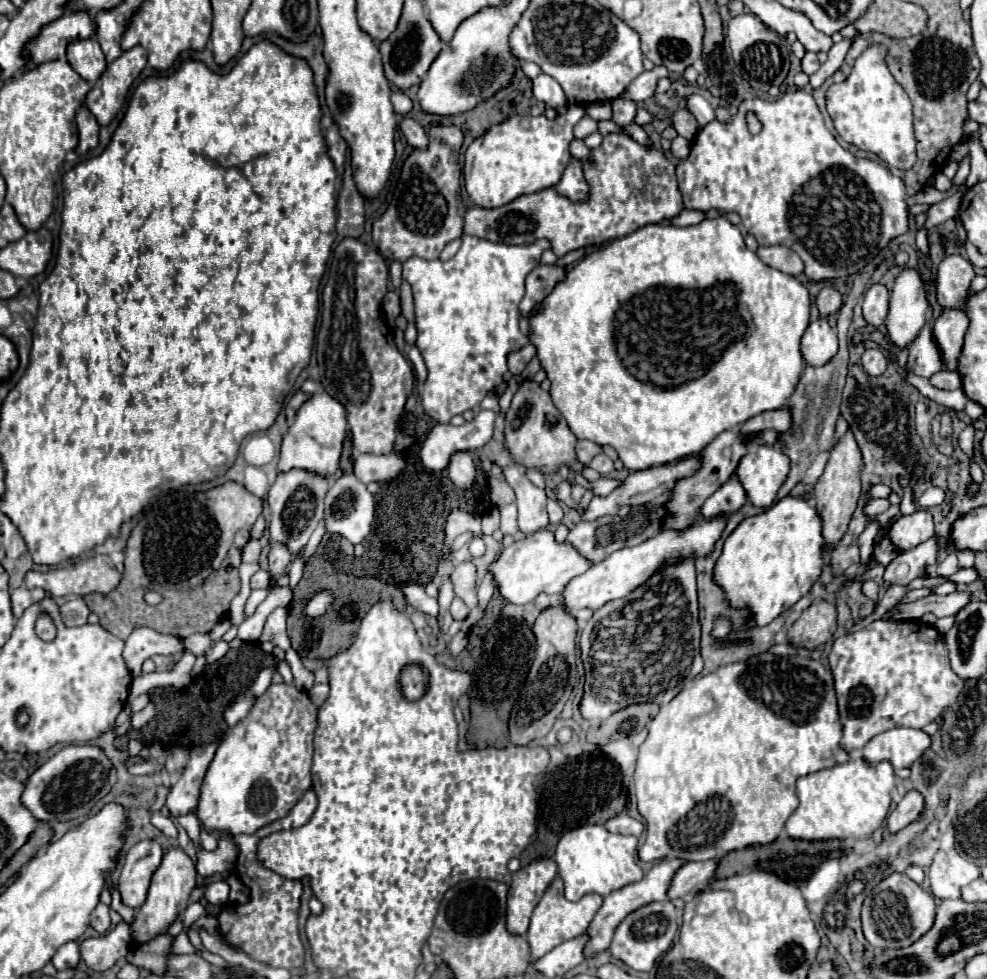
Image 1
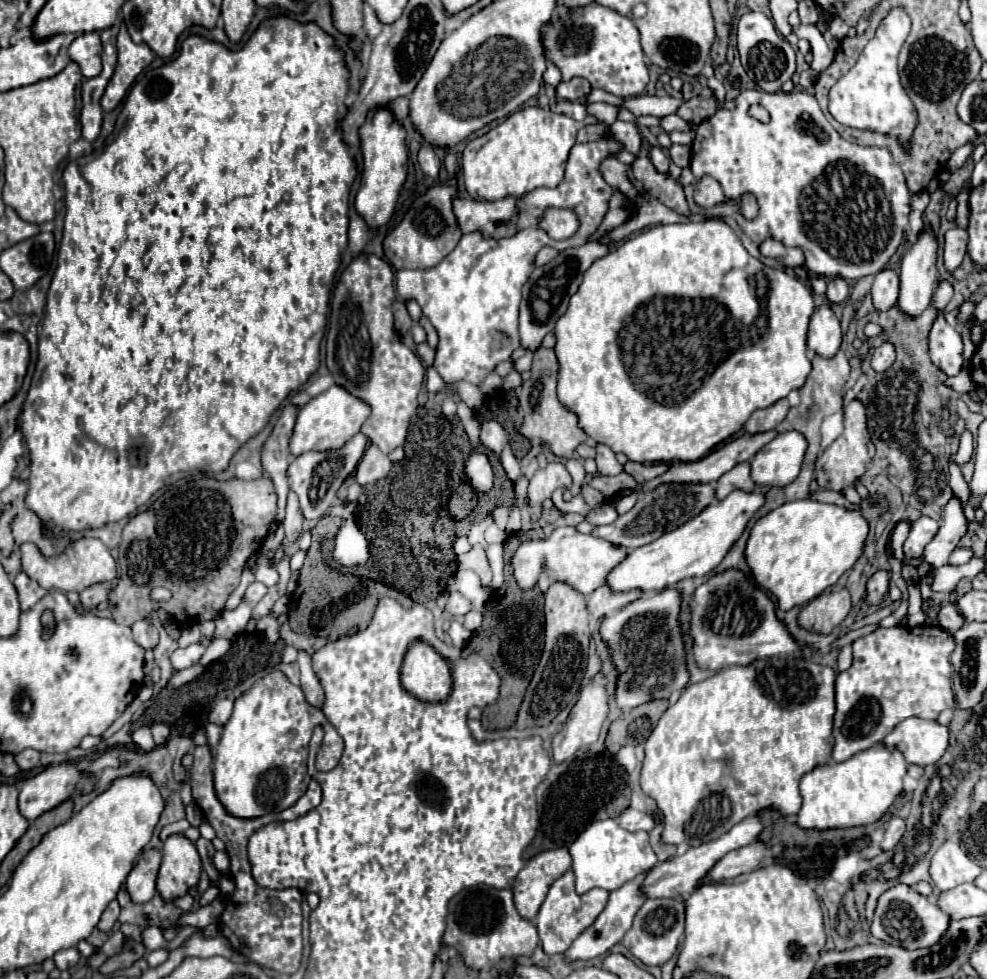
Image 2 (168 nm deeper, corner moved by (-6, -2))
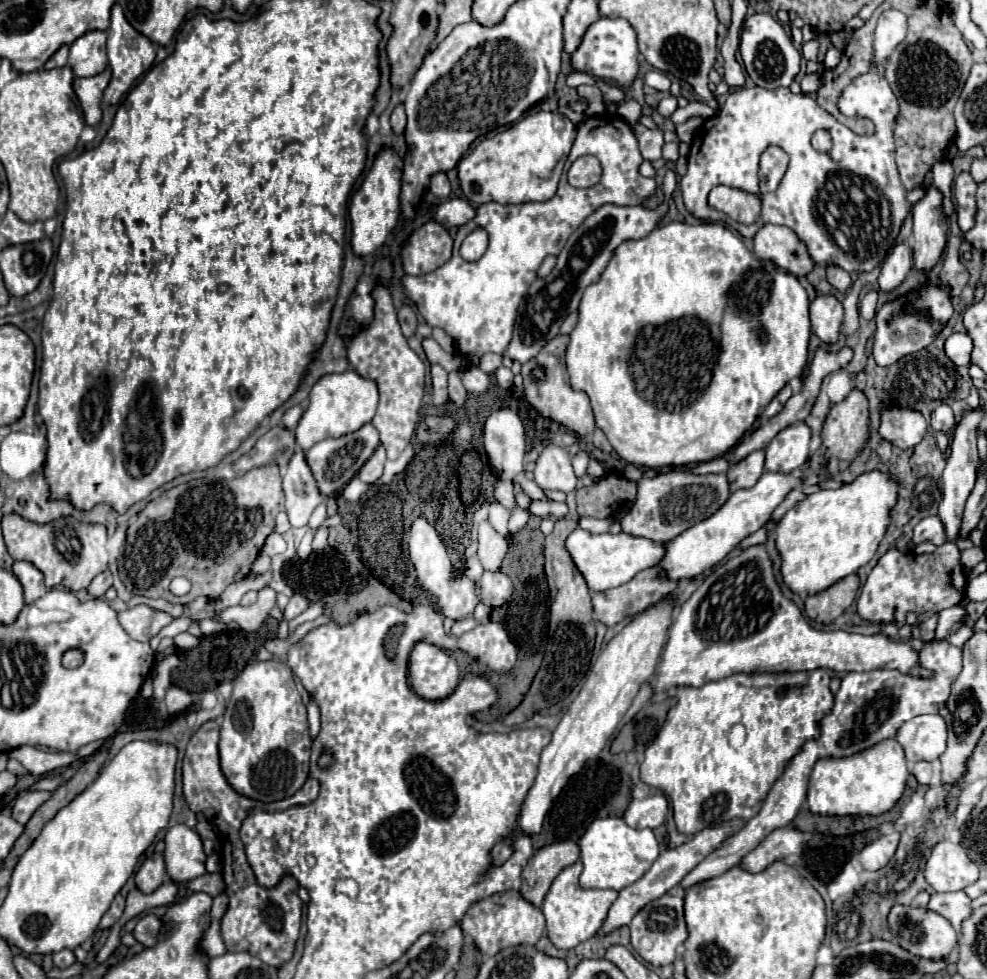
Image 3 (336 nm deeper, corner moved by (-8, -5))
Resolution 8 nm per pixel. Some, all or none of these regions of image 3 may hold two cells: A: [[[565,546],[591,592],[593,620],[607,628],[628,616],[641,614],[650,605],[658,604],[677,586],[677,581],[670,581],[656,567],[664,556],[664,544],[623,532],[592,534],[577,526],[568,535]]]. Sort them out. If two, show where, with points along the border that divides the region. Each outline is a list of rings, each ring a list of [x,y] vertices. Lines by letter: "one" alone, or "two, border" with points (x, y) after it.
A: two, border (655, 566), (640, 570), (618, 586), (591, 593)

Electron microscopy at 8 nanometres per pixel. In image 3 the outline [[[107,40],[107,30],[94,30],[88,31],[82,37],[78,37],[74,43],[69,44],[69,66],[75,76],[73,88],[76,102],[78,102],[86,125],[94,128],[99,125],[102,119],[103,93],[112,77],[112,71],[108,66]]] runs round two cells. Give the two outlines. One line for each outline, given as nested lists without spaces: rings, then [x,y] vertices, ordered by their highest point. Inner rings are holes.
[[[107,30],[88,31],[69,44],[69,66],[75,77],[90,78],[108,65]]]
[[[107,65],[102,73],[90,78],[75,77],[73,88],[76,102],[86,125],[97,127],[102,119],[103,93],[110,83],[112,71]]]

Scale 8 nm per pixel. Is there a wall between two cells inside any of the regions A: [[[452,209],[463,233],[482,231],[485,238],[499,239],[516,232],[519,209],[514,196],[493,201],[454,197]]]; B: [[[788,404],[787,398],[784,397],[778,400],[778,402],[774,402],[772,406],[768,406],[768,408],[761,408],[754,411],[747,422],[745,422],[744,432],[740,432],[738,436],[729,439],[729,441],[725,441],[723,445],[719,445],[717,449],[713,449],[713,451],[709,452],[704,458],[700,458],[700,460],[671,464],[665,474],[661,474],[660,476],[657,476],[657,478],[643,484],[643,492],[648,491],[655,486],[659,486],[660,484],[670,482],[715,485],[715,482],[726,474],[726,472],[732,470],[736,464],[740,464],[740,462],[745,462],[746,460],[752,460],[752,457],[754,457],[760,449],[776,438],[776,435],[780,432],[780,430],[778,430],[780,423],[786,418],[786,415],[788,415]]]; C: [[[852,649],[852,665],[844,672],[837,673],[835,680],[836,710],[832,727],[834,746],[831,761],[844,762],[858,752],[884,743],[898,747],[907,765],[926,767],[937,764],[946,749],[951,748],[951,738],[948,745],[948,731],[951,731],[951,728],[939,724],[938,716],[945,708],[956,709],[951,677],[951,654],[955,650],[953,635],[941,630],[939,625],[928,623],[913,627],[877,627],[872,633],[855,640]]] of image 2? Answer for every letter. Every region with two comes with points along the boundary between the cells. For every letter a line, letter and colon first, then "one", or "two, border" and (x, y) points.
A: one
B: two, border (777, 429), (771, 428), (755, 433), (744, 432)
C: two, border (936, 720), (915, 715), (906, 717), (883, 738), (883, 742)

